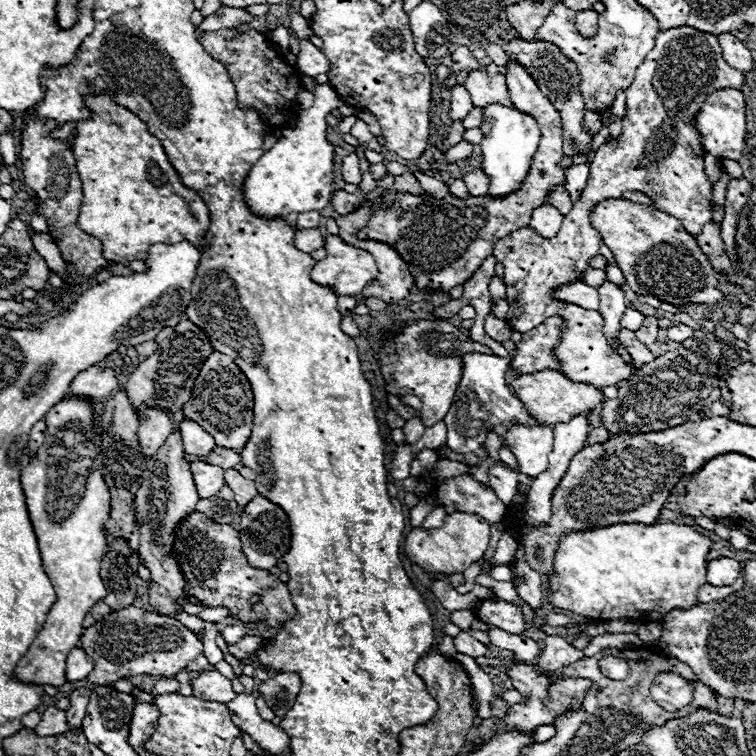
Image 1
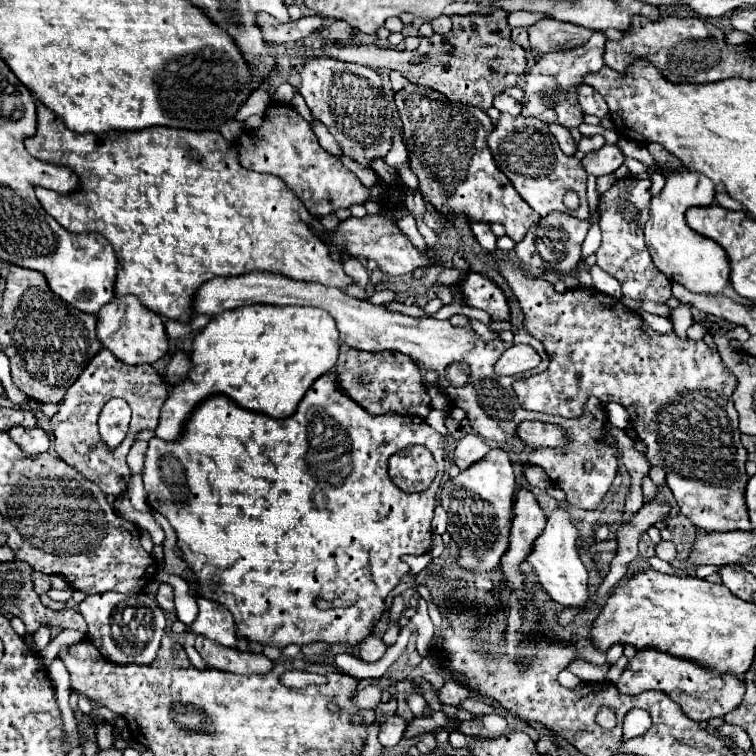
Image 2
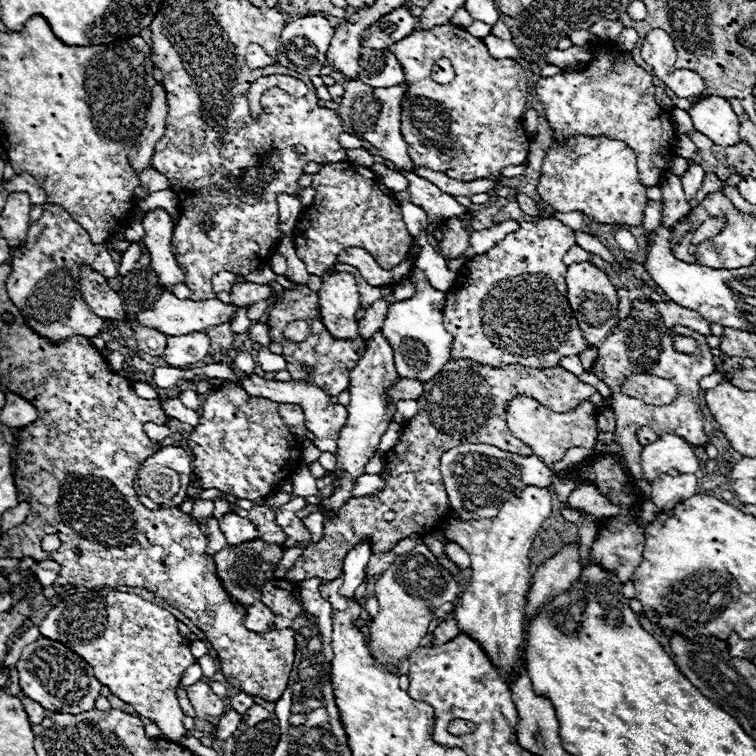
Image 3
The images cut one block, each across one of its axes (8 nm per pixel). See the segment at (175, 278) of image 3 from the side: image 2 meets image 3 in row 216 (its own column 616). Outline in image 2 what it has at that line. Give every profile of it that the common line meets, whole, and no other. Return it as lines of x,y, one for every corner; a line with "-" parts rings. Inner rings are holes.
604,144
600,150
586,154
582,166
592,176
604,176
604,174
614,174
624,164
624,160
626,158
616,144

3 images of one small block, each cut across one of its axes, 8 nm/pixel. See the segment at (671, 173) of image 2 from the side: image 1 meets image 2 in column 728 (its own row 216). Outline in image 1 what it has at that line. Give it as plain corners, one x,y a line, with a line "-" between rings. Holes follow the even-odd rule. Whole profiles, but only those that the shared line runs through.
301,74
303,88
315,96
314,106
292,116
292,122
284,126
278,142
262,154
244,180
246,204
258,216
286,218
290,212
322,210
332,202
332,194
336,192
334,144
326,138
326,114
338,108
342,100
330,84
313,86
313,82
312,77

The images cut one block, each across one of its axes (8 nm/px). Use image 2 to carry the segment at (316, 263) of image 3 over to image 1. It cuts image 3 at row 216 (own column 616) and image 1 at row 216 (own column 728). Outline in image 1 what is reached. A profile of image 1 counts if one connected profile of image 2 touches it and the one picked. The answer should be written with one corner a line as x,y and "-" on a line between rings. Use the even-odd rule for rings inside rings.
510,60
508,64
506,84
514,106
522,112
532,114
540,128
540,144
532,160
530,172
524,180
524,186
506,198
468,196
466,200
458,200
454,196
448,196
444,200
418,198
414,194
398,192
396,208
374,208
368,224
358,232
360,240
382,240
394,246
408,262
410,274
414,276
418,288
450,290
458,284
464,284
476,272
476,268
480,268
480,264
490,256
494,242
502,236
508,236
514,230
528,226
532,210
548,200
550,188
566,182
566,168
560,166
564,152
558,110
540,92
532,76
528,76
528,72
514,60

